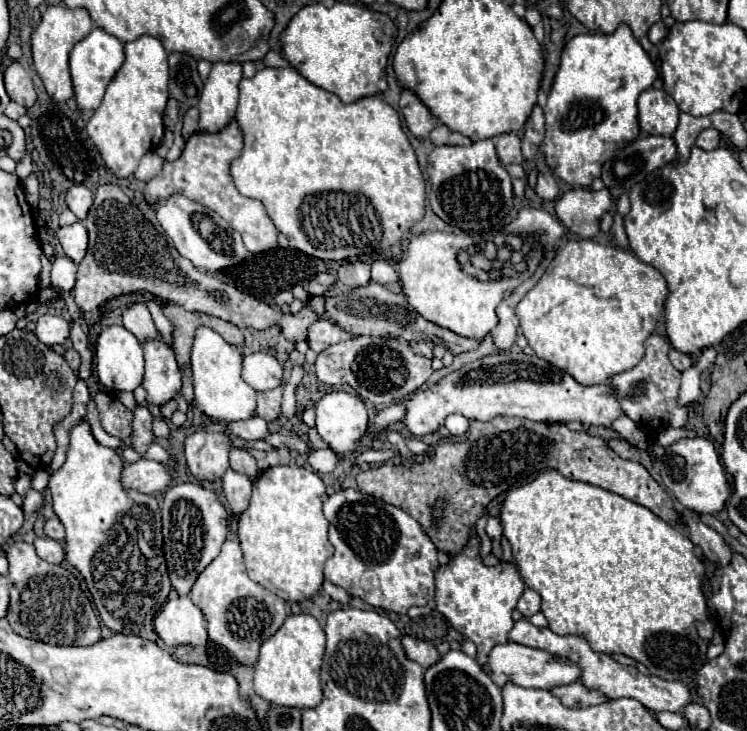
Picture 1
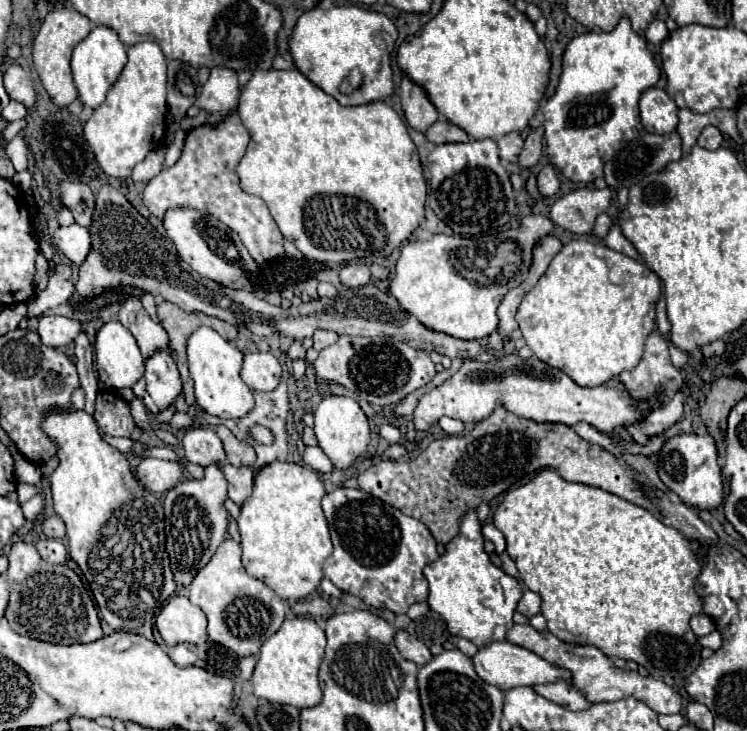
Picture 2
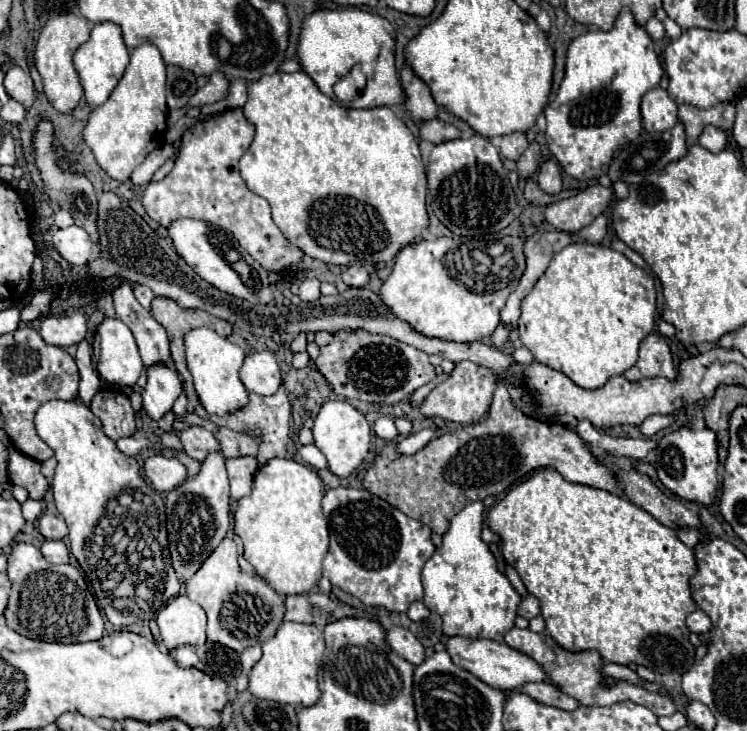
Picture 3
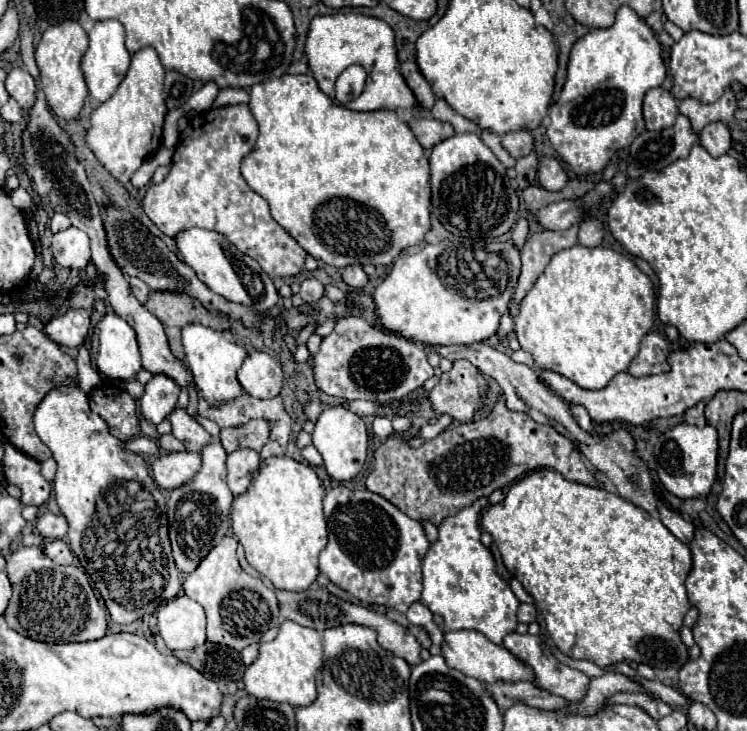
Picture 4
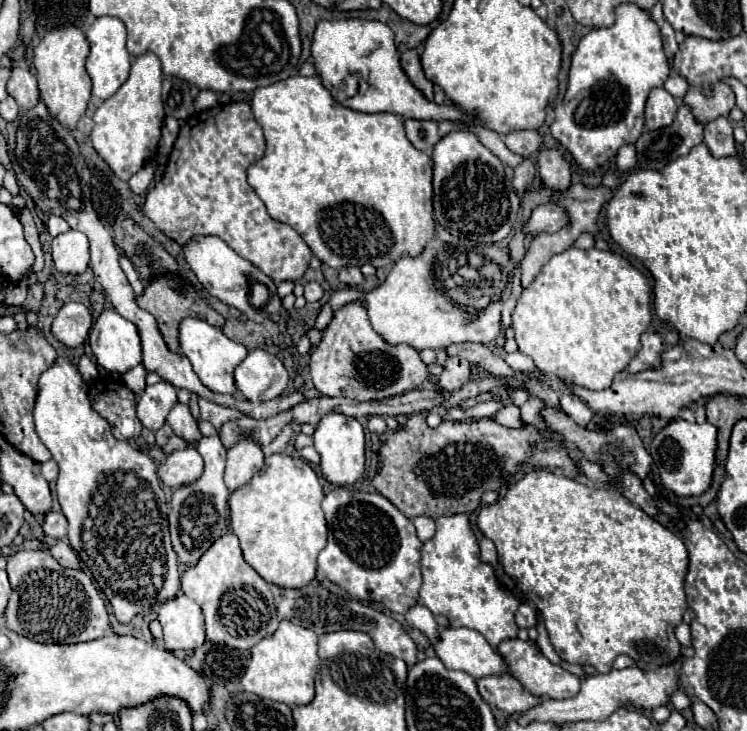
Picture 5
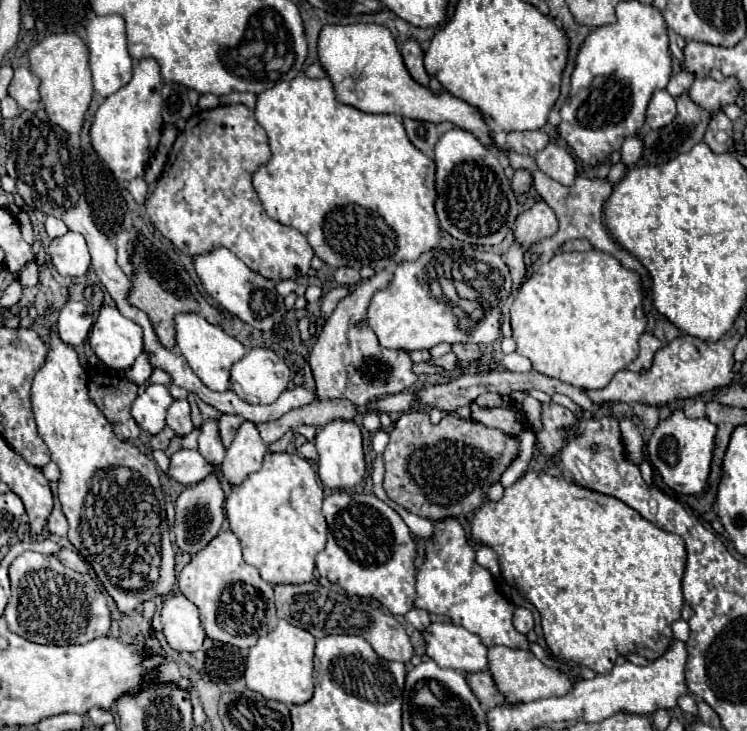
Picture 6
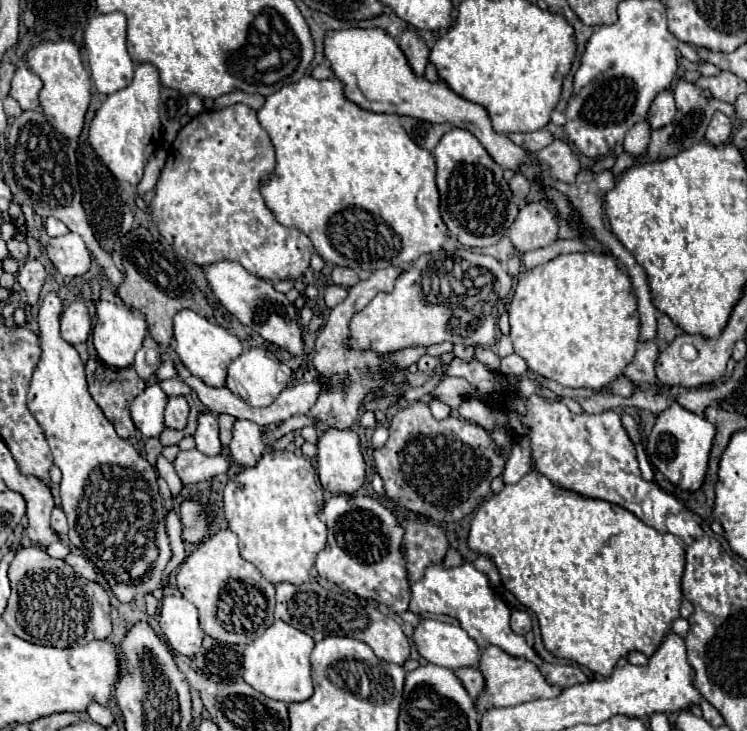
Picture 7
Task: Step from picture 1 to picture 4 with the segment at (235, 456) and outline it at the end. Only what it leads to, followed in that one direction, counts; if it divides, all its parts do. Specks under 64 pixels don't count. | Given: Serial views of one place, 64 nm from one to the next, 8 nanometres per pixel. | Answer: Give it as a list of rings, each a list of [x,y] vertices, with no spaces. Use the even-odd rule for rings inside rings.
[[[250,420],[242,426],[224,428],[220,432],[220,442],[226,452],[234,452],[236,448],[256,448],[256,452],[260,452],[268,442],[270,428],[268,420]]]

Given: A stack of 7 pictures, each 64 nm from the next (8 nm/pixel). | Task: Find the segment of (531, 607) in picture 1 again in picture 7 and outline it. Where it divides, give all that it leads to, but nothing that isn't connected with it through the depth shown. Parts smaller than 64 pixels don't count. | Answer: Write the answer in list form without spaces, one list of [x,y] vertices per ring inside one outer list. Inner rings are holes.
[[[512,612],[512,618],[510,618],[510,626],[516,634],[526,634],[530,632],[532,624],[530,624],[530,616],[526,612]]]

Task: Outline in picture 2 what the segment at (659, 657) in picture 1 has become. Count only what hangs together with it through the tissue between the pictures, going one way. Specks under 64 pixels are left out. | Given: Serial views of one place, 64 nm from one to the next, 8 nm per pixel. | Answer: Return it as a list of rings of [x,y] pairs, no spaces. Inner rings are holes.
[[[546,468],[542,470],[536,478],[532,478],[528,484],[510,490],[504,500],[498,504],[498,508],[494,510],[492,516],[494,526],[504,534],[506,538],[506,552],[508,556],[516,562],[516,568],[520,572],[520,580],[526,584],[528,590],[536,592],[542,598],[542,614],[548,620],[548,630],[562,642],[570,642],[570,644],[580,644],[580,646],[596,646],[600,648],[608,658],[622,658],[622,660],[634,660],[636,664],[648,668],[648,672],[652,676],[672,676],[672,678],[686,678],[690,676],[696,666],[700,664],[700,650],[702,646],[696,642],[694,632],[690,630],[690,616],[692,614],[700,614],[702,612],[702,602],[694,592],[694,580],[700,574],[700,564],[694,556],[694,552],[690,550],[688,540],[672,526],[662,524],[652,512],[620,498],[614,496],[606,490],[600,488],[592,488],[586,484],[574,484],[574,482],[566,482],[556,470]]]

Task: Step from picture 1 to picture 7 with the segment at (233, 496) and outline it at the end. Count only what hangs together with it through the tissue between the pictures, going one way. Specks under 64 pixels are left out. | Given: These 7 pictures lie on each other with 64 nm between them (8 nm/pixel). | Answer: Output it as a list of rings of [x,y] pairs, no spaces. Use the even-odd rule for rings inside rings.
[[[236,420],[234,422],[234,436],[228,446],[230,456],[236,464],[250,468],[262,456],[266,444],[260,436],[260,426],[250,420]]]

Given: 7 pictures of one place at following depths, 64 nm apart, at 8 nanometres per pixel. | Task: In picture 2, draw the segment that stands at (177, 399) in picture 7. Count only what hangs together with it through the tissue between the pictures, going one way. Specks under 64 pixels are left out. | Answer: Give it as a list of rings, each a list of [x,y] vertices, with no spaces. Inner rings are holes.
[[[192,428],[184,434],[182,446],[186,452],[186,458],[194,464],[200,464],[202,468],[218,462],[224,464],[224,448],[220,444],[220,438],[210,428]]]

